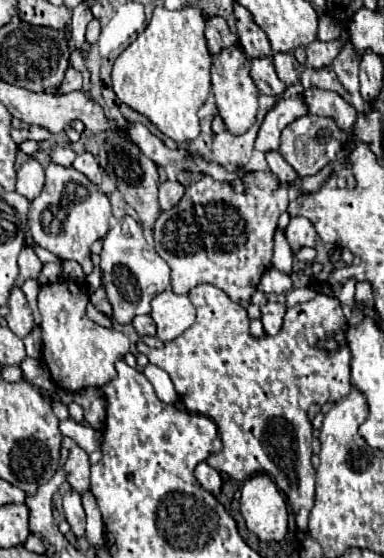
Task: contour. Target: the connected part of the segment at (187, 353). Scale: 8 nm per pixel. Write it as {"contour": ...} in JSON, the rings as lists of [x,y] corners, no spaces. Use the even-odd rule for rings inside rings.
{"contour":[[[197,285],[193,287],[193,291],[189,291],[189,299],[197,309],[195,323],[177,339],[165,343],[161,349],[151,349],[139,341],[137,353],[147,355],[149,363],[169,373],[177,395],[181,395],[181,403],[189,413],[201,413],[217,423],[223,449],[217,455],[209,455],[207,465],[221,473],[227,473],[235,481],[245,481],[259,473],[275,477],[277,487],[287,495],[287,501],[293,509],[297,529],[307,533],[307,519],[315,499],[315,469],[311,465],[311,423],[307,419],[307,409],[313,403],[323,405],[339,401],[351,391],[349,351],[343,347],[337,353],[327,353],[315,347],[315,343],[327,335],[333,335],[337,341],[343,339],[341,335],[345,329],[345,317],[341,311],[341,303],[335,297],[317,295],[307,303],[299,303],[287,309],[283,327],[277,335],[253,337],[249,333],[247,311],[239,303],[231,301],[229,295],[219,287]]]}

